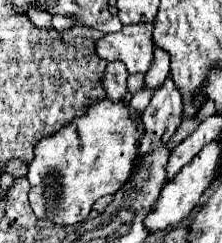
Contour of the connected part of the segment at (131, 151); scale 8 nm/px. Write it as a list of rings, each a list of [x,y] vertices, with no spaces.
[[[109,97],[91,101],[85,107],[85,113],[75,117],[69,125],[59,129],[57,133],[43,137],[35,145],[35,157],[29,163],[29,201],[31,209],[39,219],[49,219],[57,225],[73,225],[83,223],[93,207],[93,203],[103,195],[113,195],[133,171],[133,161],[137,159],[137,145],[143,133],[143,125],[137,115],[131,115],[131,107],[125,101],[111,101]]]

